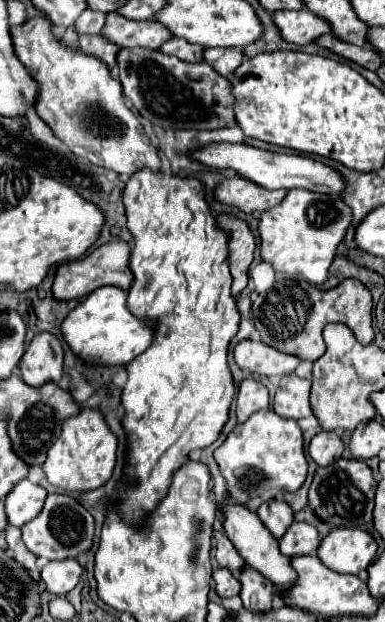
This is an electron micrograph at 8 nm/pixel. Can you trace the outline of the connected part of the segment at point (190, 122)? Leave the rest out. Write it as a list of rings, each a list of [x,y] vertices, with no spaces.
[[[135,46],[119,50],[117,68],[127,100],[143,118],[151,120],[155,126],[171,130],[217,130],[237,124],[237,98],[233,96],[233,86],[207,62],[191,64],[179,60],[177,56],[163,54],[161,50]]]

